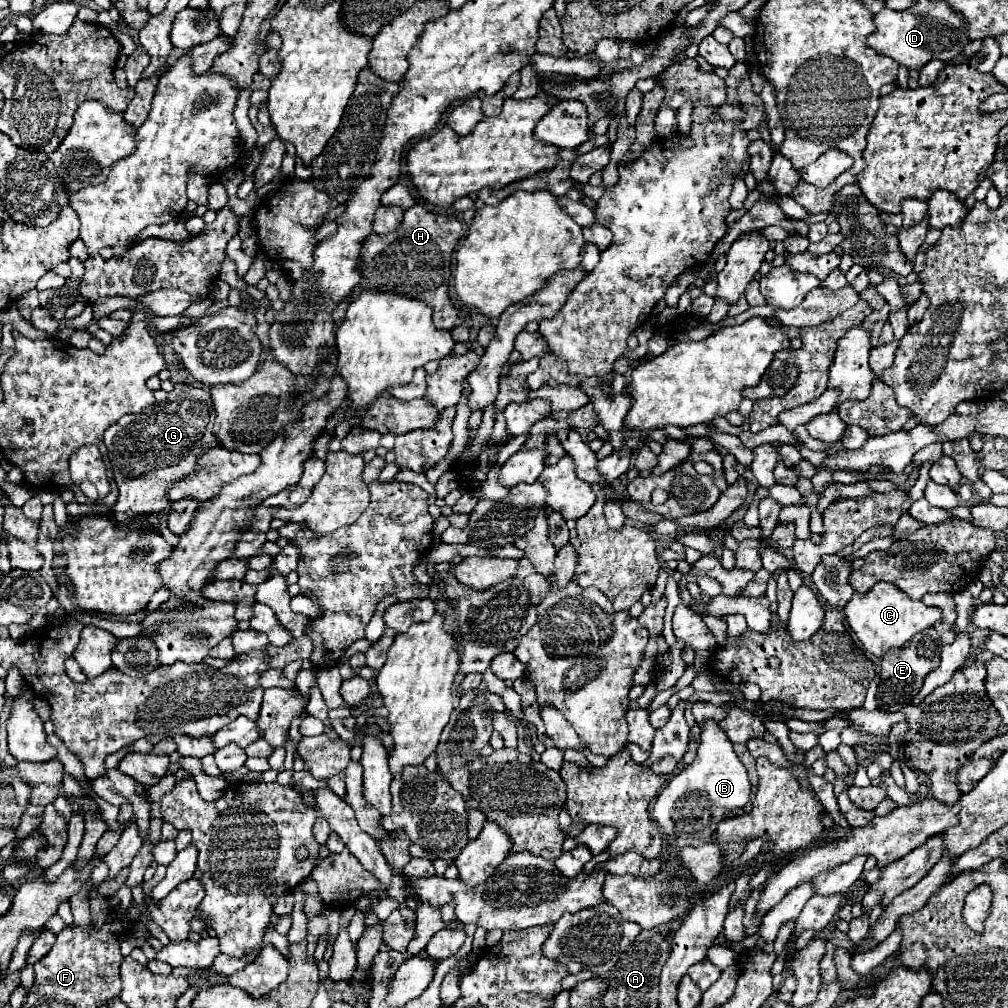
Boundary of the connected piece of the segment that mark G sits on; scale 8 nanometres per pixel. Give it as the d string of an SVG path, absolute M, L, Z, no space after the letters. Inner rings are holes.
M178 382L176 388L168 394L168 398L162 404L154 404L150 410L144 410L142 414L122 416L116 424L112 424L104 432L104 444L108 448L108 458L114 470L114 480L120 492L112 508L114 520L126 522L130 516L136 516L136 514L152 514L152 512L166 510L170 506L168 496L166 496L166 488L170 486L170 482L190 474L198 456L202 456L206 448L218 446L212 426L214 426L214 408L210 402L210 388L188 384L188 382Z

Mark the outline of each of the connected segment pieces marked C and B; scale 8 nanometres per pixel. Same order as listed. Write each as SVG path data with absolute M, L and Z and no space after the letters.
M878 582L866 594L854 592L852 600L844 606L844 614L852 632L874 656L882 656L886 650L906 644L916 632L934 626L934 622L940 618L938 608L926 606L920 600L910 600L908 594L890 582Z
M706 720L702 724L700 748L694 762L670 778L654 802L652 816L668 836L690 836L706 840L716 830L720 820L728 818L732 810L744 808L748 800L750 782L744 764L734 754L732 742L726 738L724 730L714 720Z

